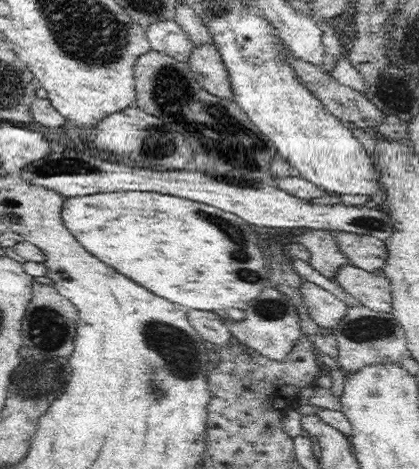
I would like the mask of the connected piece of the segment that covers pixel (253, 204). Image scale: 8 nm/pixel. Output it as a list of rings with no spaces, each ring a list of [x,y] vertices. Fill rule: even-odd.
[[[151,50],[142,54],[138,61],[134,66],[134,82],[137,90],[137,105],[145,111],[145,113],[152,114],[153,116],[158,116],[159,118],[168,122],[168,124],[172,124],[175,128],[175,131],[179,131],[182,133],[189,142],[191,147],[195,148],[197,152],[199,150],[207,150],[209,154],[213,154],[215,158],[239,158],[239,160],[215,160],[215,172],[221,176],[219,180],[217,178],[211,178],[211,176],[207,176],[207,174],[203,174],[201,170],[187,170],[187,168],[192,168],[192,166],[188,166],[185,168],[177,168],[173,170],[159,170],[153,167],[147,168],[139,168],[137,166],[128,166],[125,164],[113,164],[113,162],[109,162],[109,160],[103,160],[103,158],[97,158],[97,156],[91,156],[91,152],[89,152],[89,148],[87,146],[83,146],[83,144],[75,144],[75,142],[67,142],[67,148],[64,148],[62,152],[52,152],[49,151],[47,156],[44,156],[41,160],[32,162],[28,164],[24,169],[22,169],[22,174],[25,174],[27,178],[30,178],[33,182],[42,184],[43,186],[50,187],[51,190],[57,190],[66,198],[75,197],[75,196],[83,196],[83,194],[95,194],[95,192],[117,192],[117,190],[139,190],[139,192],[157,192],[157,194],[169,194],[169,196],[179,196],[179,198],[187,198],[187,200],[195,200],[195,202],[203,202],[203,204],[207,204],[210,206],[215,206],[216,208],[221,208],[221,210],[225,210],[226,212],[235,214],[243,220],[246,220],[249,224],[255,224],[255,226],[269,226],[269,228],[310,228],[312,231],[327,231],[327,232],[335,232],[335,233],[351,233],[357,235],[367,235],[375,238],[379,238],[379,240],[386,241],[395,234],[396,228],[394,225],[394,216],[391,215],[391,212],[387,210],[386,206],[378,207],[372,204],[366,204],[365,206],[353,206],[353,204],[333,204],[333,206],[321,206],[321,204],[313,204],[313,202],[309,200],[301,199],[297,196],[293,196],[288,192],[285,192],[282,188],[279,188],[276,177],[271,172],[271,162],[273,162],[273,158],[275,158],[275,154],[277,154],[278,150],[275,147],[275,143],[273,143],[261,130],[257,129],[257,126],[253,124],[253,121],[245,113],[240,107],[236,104],[234,99],[219,97],[208,90],[203,89],[201,85],[196,82],[196,79],[193,77],[192,72],[190,71],[190,67],[187,62],[183,62],[167,54],[165,52],[161,52],[159,50]],[[227,178],[245,178],[245,180],[253,180],[253,182],[241,182],[239,184],[239,180],[235,180],[235,182],[231,182],[231,180],[227,180]]]

